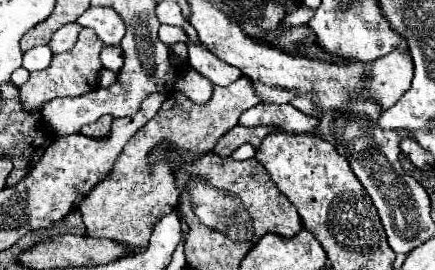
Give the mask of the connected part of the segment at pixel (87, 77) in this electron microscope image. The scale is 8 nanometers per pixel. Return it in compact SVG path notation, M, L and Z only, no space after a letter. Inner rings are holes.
M84 28L80 32L80 38L78 42L74 44L72 50L68 52L62 52L62 54L56 54L52 64L42 70L42 72L30 72L30 78L24 86L18 88L18 102L22 106L24 112L28 114L34 114L38 110L42 110L42 106L54 98L60 98L60 96L80 96L80 94L86 94L94 88L98 88L98 70L102 68L100 64L100 50L102 50L104 42L96 36L94 30L90 28Z

